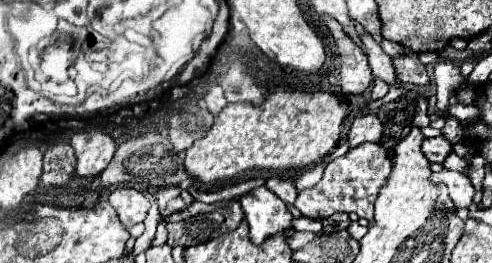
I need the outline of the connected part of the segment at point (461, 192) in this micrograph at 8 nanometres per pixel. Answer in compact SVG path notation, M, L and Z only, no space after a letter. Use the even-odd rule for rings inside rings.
M442 170L438 174L432 174L430 180L448 186L450 198L452 198L456 208L468 208L472 204L472 196L476 190L474 190L474 186L466 174L460 174L454 170Z

